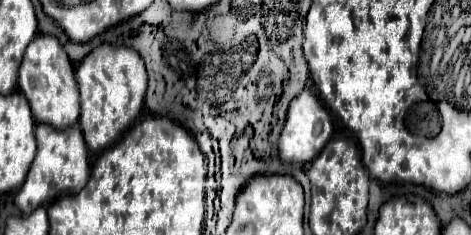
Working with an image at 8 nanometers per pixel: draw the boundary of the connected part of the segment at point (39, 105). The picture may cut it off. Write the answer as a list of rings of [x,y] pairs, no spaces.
[[[38,33],[26,47],[24,59],[20,63],[18,89],[26,95],[32,115],[40,123],[50,123],[52,127],[70,127],[78,121],[80,115],[80,95],[74,79],[74,67],[62,49],[60,41],[54,35]]]

